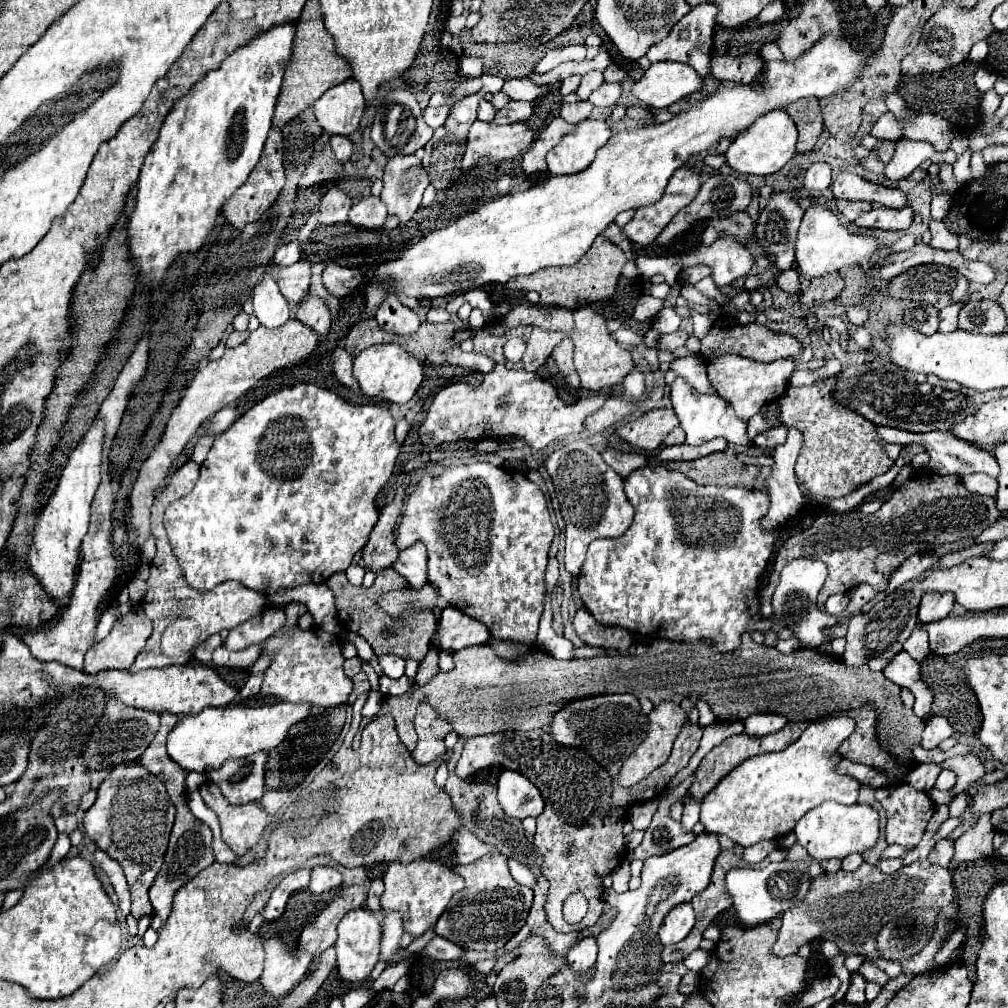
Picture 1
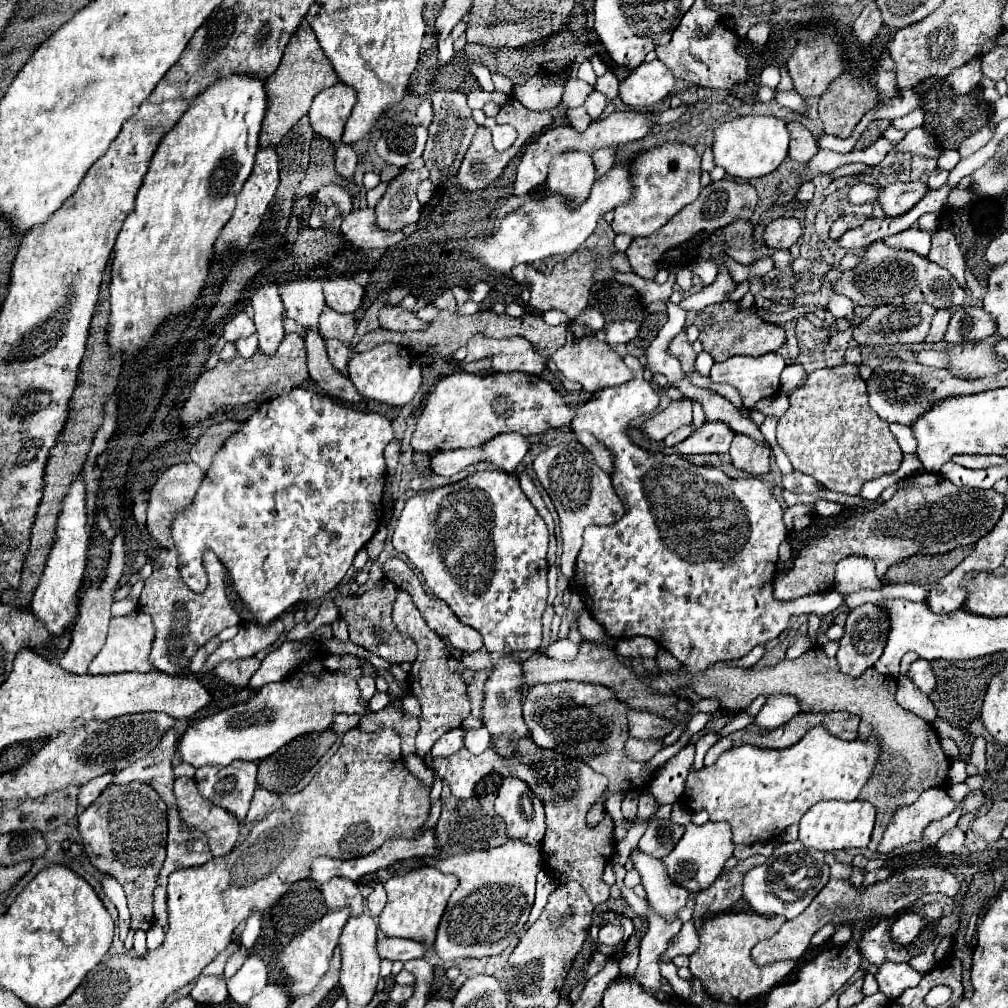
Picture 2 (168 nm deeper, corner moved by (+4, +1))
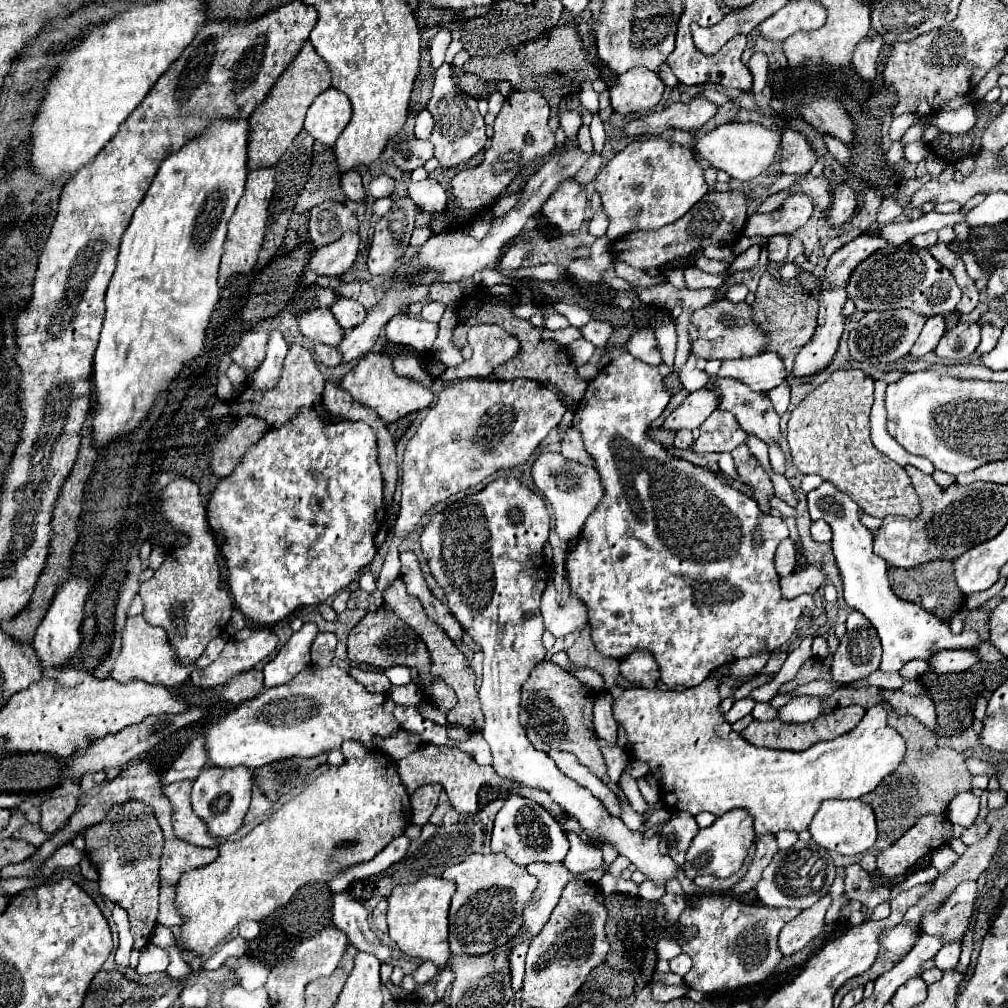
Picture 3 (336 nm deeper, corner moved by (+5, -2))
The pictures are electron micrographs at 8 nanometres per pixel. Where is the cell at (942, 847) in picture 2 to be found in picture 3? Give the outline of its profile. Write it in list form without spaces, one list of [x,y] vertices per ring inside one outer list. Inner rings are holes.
[[[985,821],[979,823],[979,825],[971,825],[971,827],[967,827],[967,829],[961,833],[959,839],[961,839],[965,845],[971,845],[971,843],[975,843],[977,839],[981,839],[981,835],[985,835],[987,829],[989,829],[989,827],[987,827]]]

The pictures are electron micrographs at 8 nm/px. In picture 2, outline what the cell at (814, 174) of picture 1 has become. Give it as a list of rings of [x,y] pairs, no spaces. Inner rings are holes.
[[[806,182],[806,184],[802,184],[800,188],[798,188],[798,192],[794,194],[794,202],[800,202],[800,204],[810,204],[810,200],[812,200],[812,196],[814,196],[814,184],[812,182]]]

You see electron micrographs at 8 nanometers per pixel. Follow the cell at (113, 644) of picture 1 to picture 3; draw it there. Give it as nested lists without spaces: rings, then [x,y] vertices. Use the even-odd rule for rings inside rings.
[[[137,615],[137,617],[129,617],[123,631],[121,631],[121,641],[123,641],[123,647],[117,655],[117,661],[113,665],[113,671],[111,671],[111,679],[119,681],[119,683],[125,683],[129,679],[143,679],[147,683],[159,683],[159,685],[165,685],[165,687],[173,687],[173,685],[181,685],[189,675],[191,671],[195,669],[193,665],[191,667],[181,667],[169,647],[169,641],[167,641],[167,635],[165,631],[161,631],[161,627],[155,627],[151,623],[147,623],[143,619],[143,615]]]

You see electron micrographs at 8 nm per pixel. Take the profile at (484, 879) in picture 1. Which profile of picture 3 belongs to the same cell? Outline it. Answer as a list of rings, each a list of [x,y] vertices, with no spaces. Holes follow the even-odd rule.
[[[473,853],[463,863],[447,867],[443,877],[457,883],[449,909],[451,955],[485,955],[507,945],[523,925],[523,909],[537,887],[537,879],[505,853]]]

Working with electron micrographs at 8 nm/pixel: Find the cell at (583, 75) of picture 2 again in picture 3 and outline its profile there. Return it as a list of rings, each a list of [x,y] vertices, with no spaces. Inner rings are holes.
[[[583,81],[579,97],[581,97],[581,103],[585,105],[585,109],[589,109],[591,113],[597,113],[597,93],[591,87],[591,81]]]

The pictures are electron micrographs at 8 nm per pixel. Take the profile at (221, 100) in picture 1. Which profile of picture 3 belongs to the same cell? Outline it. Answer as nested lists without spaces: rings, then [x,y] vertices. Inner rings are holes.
[[[223,117],[223,119],[213,119],[213,123],[207,125],[203,133],[199,133],[195,139],[185,143],[177,153],[171,153],[159,167],[149,191],[145,193],[145,199],[139,203],[139,207],[133,213],[133,219],[123,233],[119,255],[117,255],[117,269],[109,281],[107,295],[105,295],[105,321],[99,337],[99,347],[95,351],[95,391],[97,391],[97,401],[99,401],[99,411],[95,415],[95,429],[93,429],[93,439],[97,439],[97,449],[105,447],[109,441],[115,437],[133,431],[145,417],[151,405],[155,403],[157,395],[167,389],[167,385],[191,363],[195,357],[201,355],[203,351],[203,341],[205,341],[205,329],[209,325],[211,313],[215,309],[215,303],[219,301],[219,285],[217,285],[217,269],[219,269],[219,259],[223,251],[223,241],[227,233],[227,221],[231,219],[237,201],[243,195],[245,181],[247,181],[247,137],[249,137],[249,119],[247,117]]]

